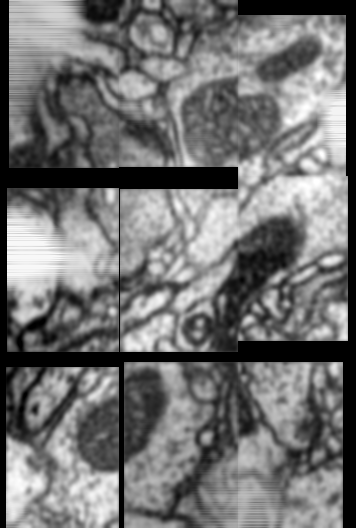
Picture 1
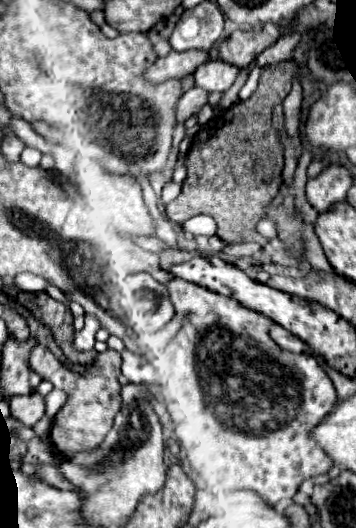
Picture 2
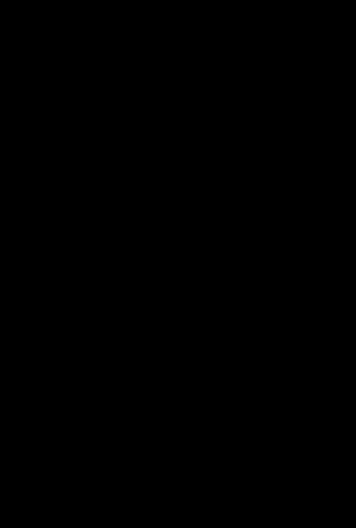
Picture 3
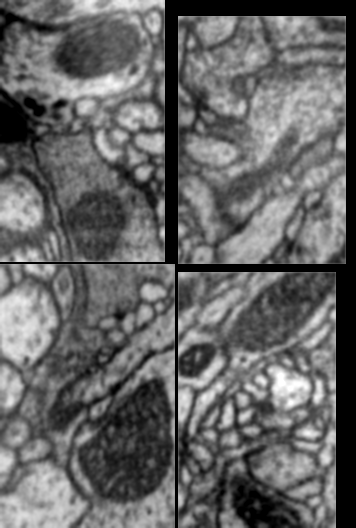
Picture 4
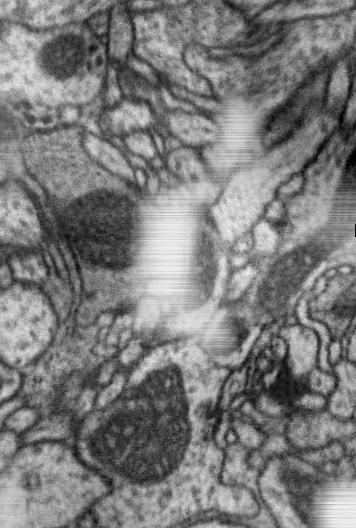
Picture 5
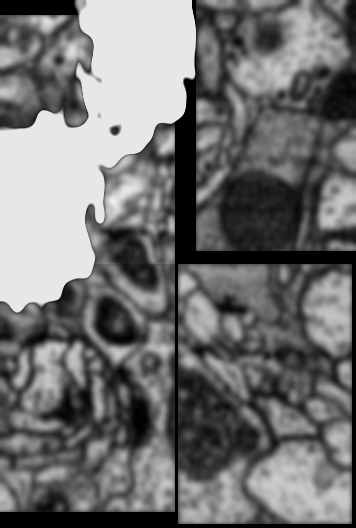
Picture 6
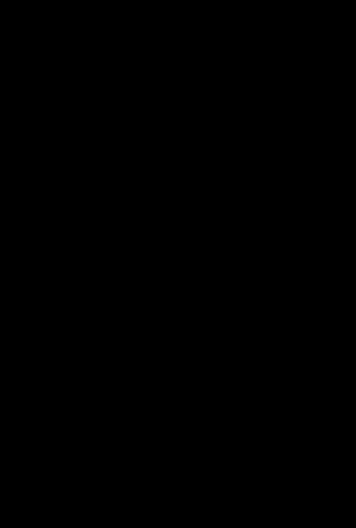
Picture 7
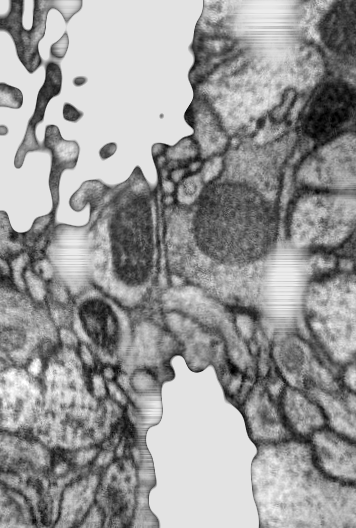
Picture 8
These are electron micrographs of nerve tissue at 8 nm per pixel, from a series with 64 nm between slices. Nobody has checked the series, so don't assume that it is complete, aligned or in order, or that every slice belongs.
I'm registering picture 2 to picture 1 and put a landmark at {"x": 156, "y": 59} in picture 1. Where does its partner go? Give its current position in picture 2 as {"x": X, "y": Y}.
{"x": 196, "y": 50}

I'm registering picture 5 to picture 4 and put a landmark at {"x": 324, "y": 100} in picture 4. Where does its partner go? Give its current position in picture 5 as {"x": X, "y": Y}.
{"x": 311, "y": 56}

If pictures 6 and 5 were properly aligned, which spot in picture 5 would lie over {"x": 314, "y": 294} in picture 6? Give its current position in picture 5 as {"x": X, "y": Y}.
{"x": 38, "y": 308}

